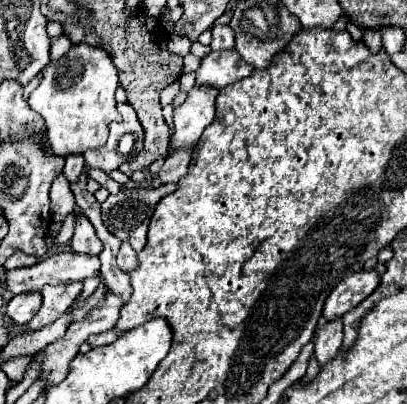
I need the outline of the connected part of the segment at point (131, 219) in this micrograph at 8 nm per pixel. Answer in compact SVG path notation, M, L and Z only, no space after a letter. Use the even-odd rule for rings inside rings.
M165 184L159 188L127 188L109 196L101 204L105 228L123 242L129 242L135 252L141 252L147 242L147 224L155 204L173 190L175 184Z

